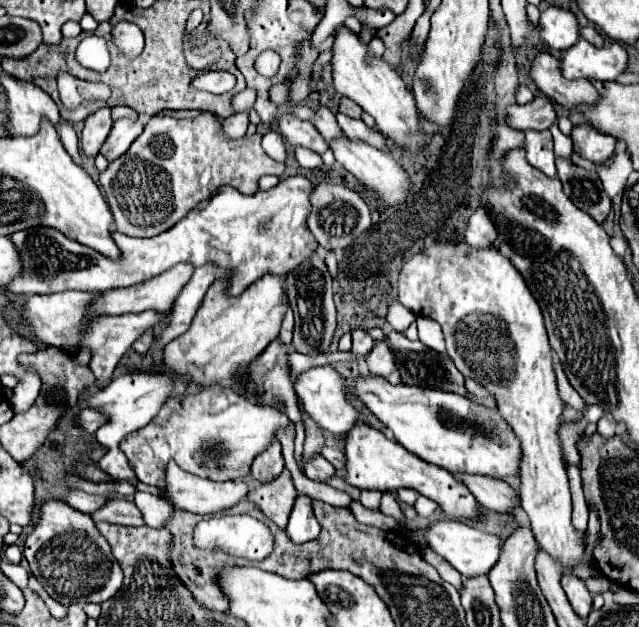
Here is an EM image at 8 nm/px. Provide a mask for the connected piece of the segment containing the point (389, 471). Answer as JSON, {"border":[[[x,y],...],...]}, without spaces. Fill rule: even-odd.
{"border":[[[359,423],[349,431],[345,439],[345,457],[347,457],[347,475],[345,481],[359,489],[377,489],[377,491],[397,491],[401,487],[417,489],[421,495],[433,499],[443,513],[453,521],[479,519],[483,515],[483,507],[471,495],[463,481],[455,479],[449,471],[441,467],[431,467],[431,463],[423,463],[417,455],[411,455],[401,443],[387,439],[381,431]]]}

